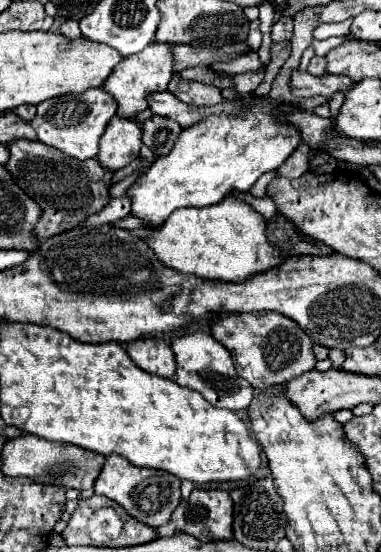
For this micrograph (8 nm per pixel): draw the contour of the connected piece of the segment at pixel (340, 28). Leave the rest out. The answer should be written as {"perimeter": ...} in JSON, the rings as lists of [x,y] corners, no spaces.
{"perimeter":[[[349,17],[344,22],[320,24],[314,30],[313,37],[316,40],[322,40],[333,36],[348,35],[352,22],[353,22],[353,17]]]}

